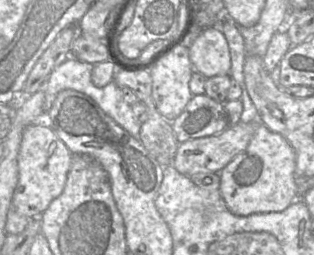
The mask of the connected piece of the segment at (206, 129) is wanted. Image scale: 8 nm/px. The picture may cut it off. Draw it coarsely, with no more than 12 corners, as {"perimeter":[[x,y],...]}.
{"perimeter":[[194,95],[171,125],[180,144],[230,126],[224,103]]}

